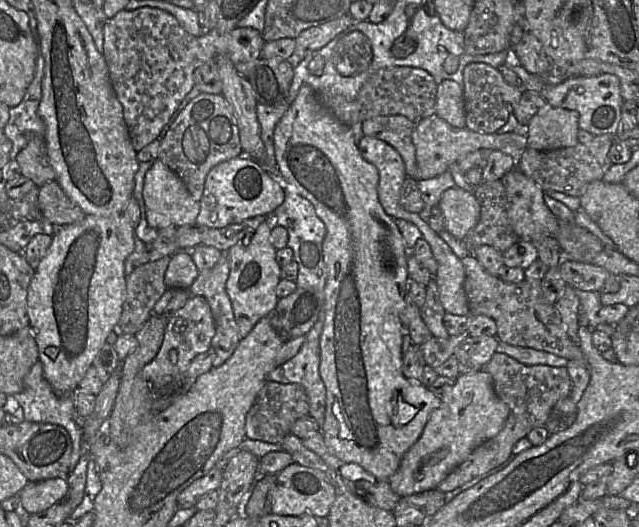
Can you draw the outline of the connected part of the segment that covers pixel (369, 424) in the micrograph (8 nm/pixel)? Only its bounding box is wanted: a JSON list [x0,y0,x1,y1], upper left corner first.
[273,84,441,481]

